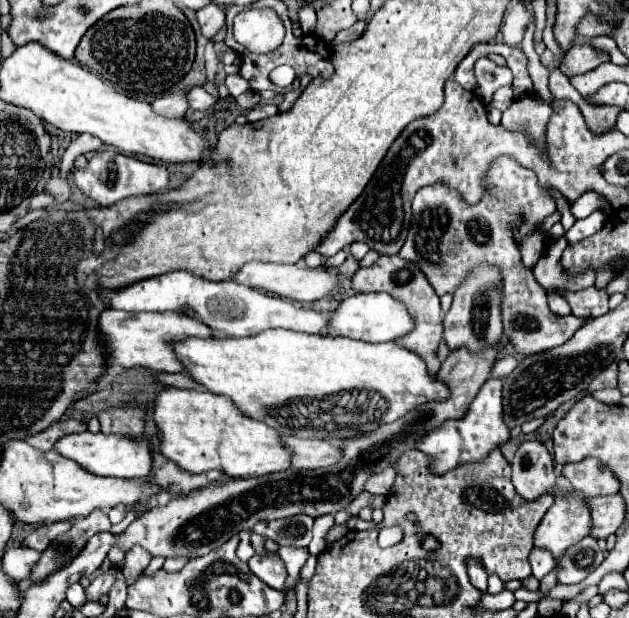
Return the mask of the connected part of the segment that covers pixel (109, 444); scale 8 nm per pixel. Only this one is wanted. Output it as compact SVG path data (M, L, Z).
M80 432L80 434L68 434L62 436L56 444L54 450L58 454L62 454L64 458L70 458L74 462L78 462L84 470L96 474L96 476L110 476L110 478L148 478L150 474L150 464L152 464L152 456L150 456L150 446L144 438L140 440L132 440L126 436L118 436L118 434L110 434L104 436L100 434L92 434L92 432Z

